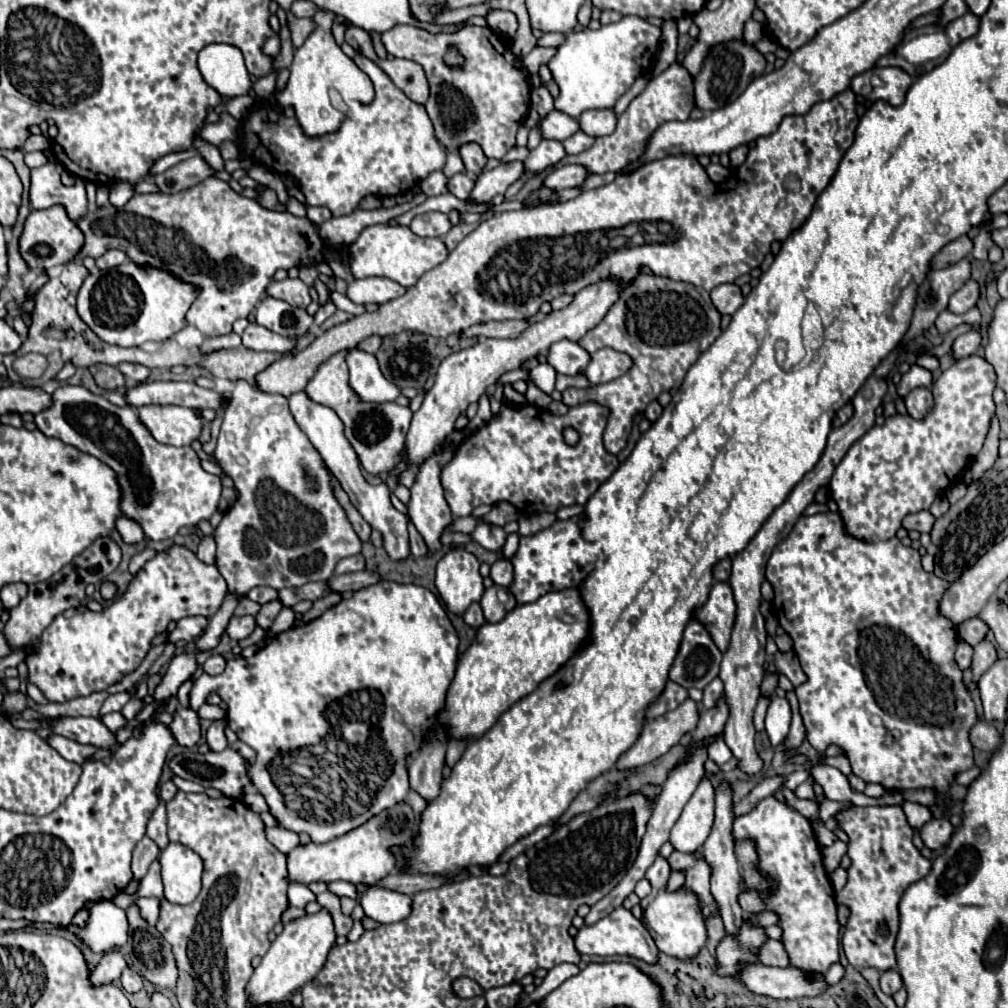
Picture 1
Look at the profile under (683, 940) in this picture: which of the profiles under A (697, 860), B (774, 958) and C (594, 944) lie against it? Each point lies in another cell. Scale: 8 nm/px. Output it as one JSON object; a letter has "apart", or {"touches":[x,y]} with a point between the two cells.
{"A":{"touches":[697,899]},"B":"apart","C":{"touches":[650,935]}}

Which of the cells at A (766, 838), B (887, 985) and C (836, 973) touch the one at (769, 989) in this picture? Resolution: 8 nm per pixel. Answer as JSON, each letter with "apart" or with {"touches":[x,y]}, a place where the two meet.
{"A":{"touches":[807,970]},"B":"apart","C":{"touches":[826,980]}}

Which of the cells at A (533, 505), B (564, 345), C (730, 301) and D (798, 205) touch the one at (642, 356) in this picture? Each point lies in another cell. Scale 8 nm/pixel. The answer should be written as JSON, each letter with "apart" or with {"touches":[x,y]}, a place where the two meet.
{"A":{"touches":[606,423]},"B":{"touches":[583,348]},"C":{"touches":[714,305]},"D":{"touches":[681,281]}}

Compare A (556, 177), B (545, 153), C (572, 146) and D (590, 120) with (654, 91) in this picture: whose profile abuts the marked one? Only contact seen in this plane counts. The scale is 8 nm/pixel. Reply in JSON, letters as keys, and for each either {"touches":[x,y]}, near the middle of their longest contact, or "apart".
{"A":{"touches":[577,165]},"B":{"touches":[560,160]},"C":{"touches":[583,150]},"D":{"touches":[611,132]}}

